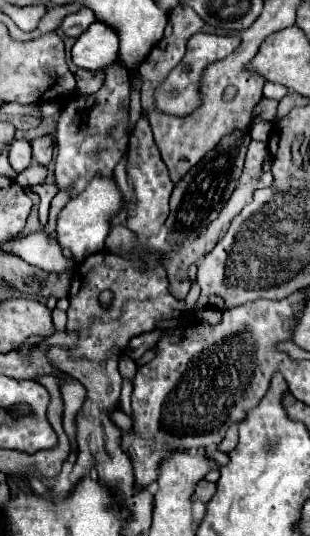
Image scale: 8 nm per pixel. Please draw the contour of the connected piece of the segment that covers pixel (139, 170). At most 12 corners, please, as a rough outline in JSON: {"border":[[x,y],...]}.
{"border":[[142,113],[128,151],[134,215],[126,227],[158,235],[174,183]]}

